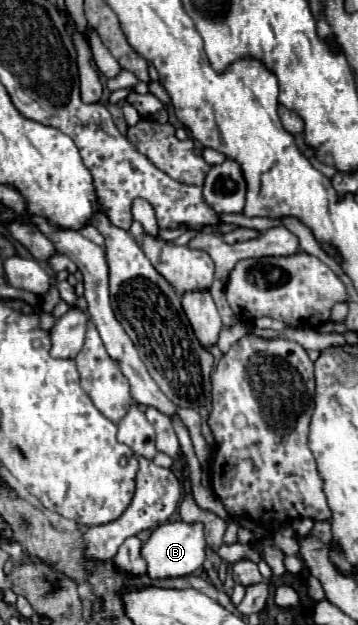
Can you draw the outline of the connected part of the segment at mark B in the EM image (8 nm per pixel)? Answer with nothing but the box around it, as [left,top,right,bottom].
[142,521,206,579]

